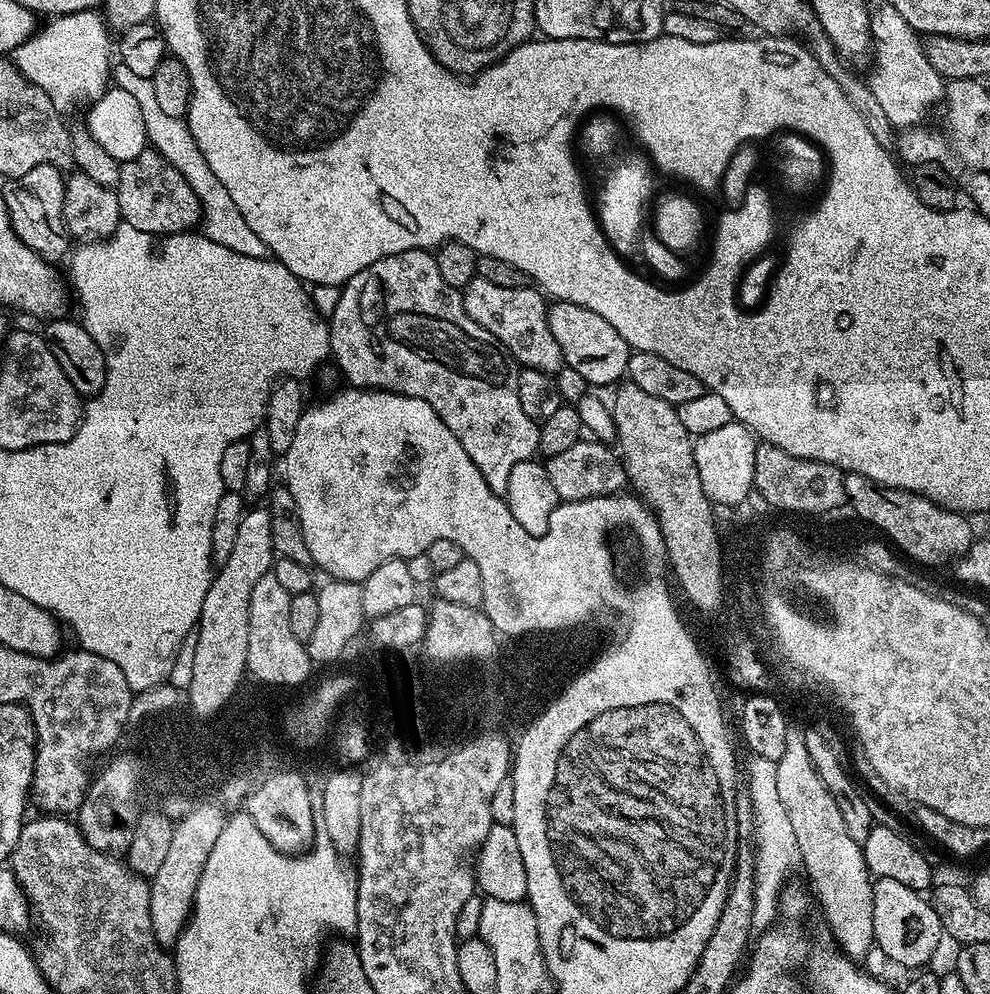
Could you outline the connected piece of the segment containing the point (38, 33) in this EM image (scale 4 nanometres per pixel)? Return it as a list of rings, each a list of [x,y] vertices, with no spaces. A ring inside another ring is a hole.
[[[96,10],[71,12],[54,16],[45,26],[37,27],[35,33],[14,51],[17,70],[31,84],[38,85],[61,112],[75,104],[93,102],[109,87],[108,63],[114,60],[114,44],[108,41],[110,29],[101,13]]]

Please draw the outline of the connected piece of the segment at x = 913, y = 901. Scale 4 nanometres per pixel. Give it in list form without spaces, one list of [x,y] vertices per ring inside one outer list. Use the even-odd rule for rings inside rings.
[[[879,878],[872,885],[872,897],[874,898],[874,918],[872,919],[872,925],[874,926],[874,944],[880,952],[888,960],[893,960],[896,964],[901,964],[904,968],[916,968],[912,970],[920,970],[925,966],[931,965],[928,964],[932,960],[932,955],[940,948],[940,940],[944,936],[944,927],[940,925],[940,919],[938,914],[934,914],[931,903],[921,893],[914,891],[910,886],[902,886],[902,882],[894,882],[894,878]]]

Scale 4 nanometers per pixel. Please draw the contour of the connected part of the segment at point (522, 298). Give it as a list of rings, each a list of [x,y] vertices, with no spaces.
[[[476,276],[463,288],[462,295],[466,314],[470,314],[470,318],[482,326],[482,330],[490,330],[490,334],[494,334],[496,341],[520,368],[542,370],[551,377],[564,368],[562,350],[558,350],[558,341],[554,334],[550,334],[550,304],[539,287],[507,289]]]

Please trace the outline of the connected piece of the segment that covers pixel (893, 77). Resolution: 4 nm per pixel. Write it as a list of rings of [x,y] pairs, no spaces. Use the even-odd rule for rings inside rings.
[[[886,2],[873,7],[870,12],[870,30],[872,31],[872,46],[870,60],[876,63],[872,72],[870,87],[874,90],[874,98],[882,105],[886,118],[890,118],[896,130],[907,130],[925,123],[924,120],[931,110],[932,104],[939,105],[944,99],[946,82],[930,66],[926,59],[921,37],[915,28]]]

